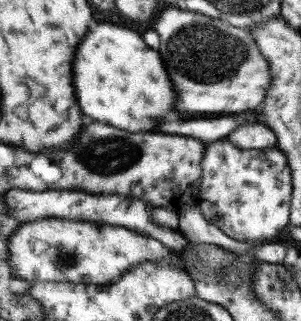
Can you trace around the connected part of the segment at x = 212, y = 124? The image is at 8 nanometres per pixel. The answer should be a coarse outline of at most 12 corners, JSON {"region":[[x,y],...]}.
{"region":[[258,113],[240,117],[162,121],[158,133],[213,142],[243,123],[257,123]]}

